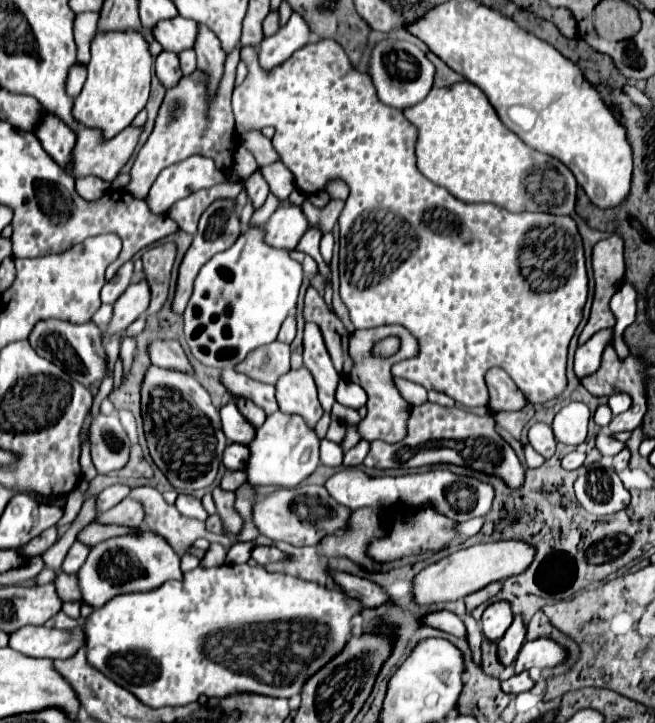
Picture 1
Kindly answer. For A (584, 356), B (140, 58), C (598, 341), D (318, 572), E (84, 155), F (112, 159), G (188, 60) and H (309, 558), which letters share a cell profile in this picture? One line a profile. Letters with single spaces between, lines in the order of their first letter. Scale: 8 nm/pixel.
A C
B
D H
E F
G

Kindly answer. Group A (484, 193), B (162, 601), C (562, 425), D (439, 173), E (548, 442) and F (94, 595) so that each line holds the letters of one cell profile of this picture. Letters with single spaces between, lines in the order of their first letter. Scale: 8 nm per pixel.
A D
B
C
E
F

